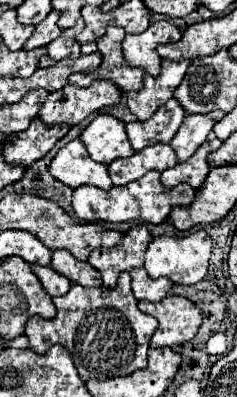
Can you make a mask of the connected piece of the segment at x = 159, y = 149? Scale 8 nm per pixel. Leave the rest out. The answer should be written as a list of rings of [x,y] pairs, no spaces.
[[[154,144],[144,148],[142,152],[136,152],[130,158],[116,160],[108,164],[108,174],[114,182],[114,186],[124,186],[128,182],[134,182],[142,178],[150,170],[166,170],[178,164],[176,152],[170,146],[164,144]]]

